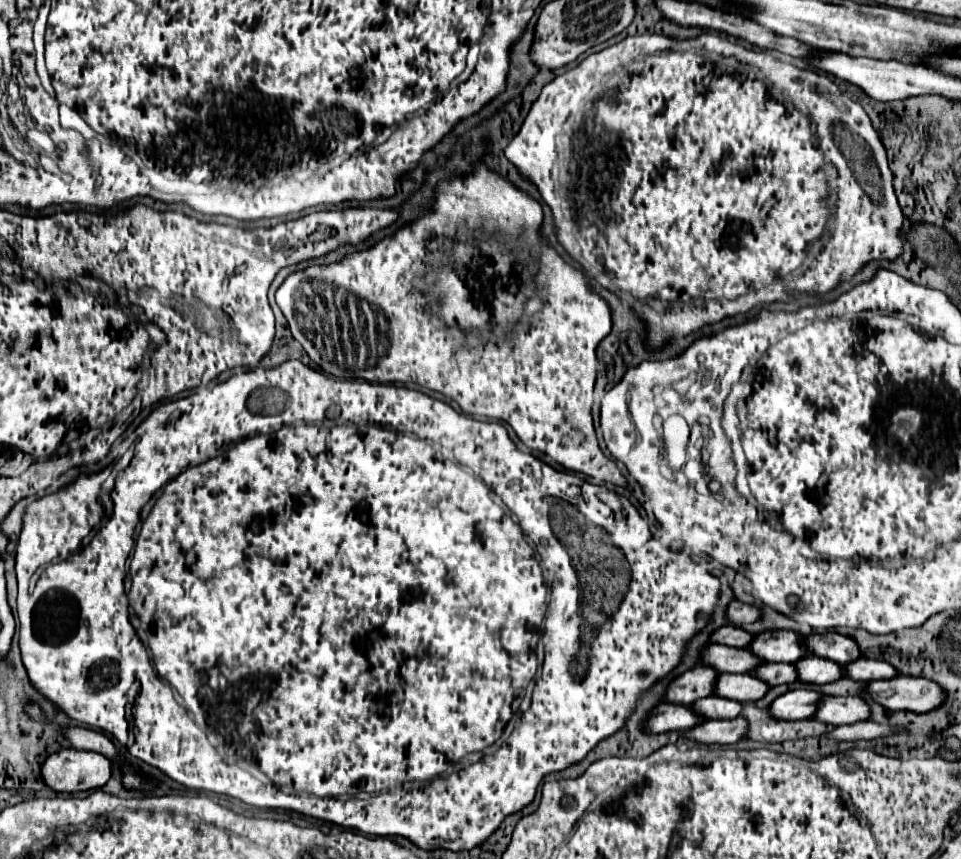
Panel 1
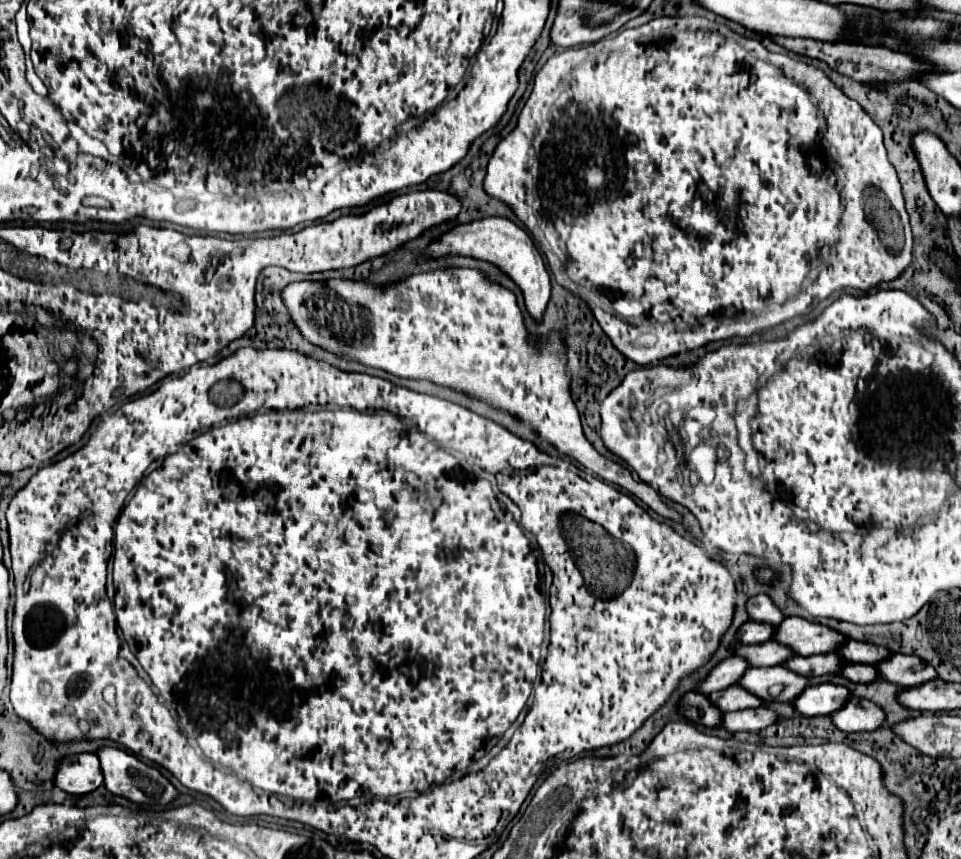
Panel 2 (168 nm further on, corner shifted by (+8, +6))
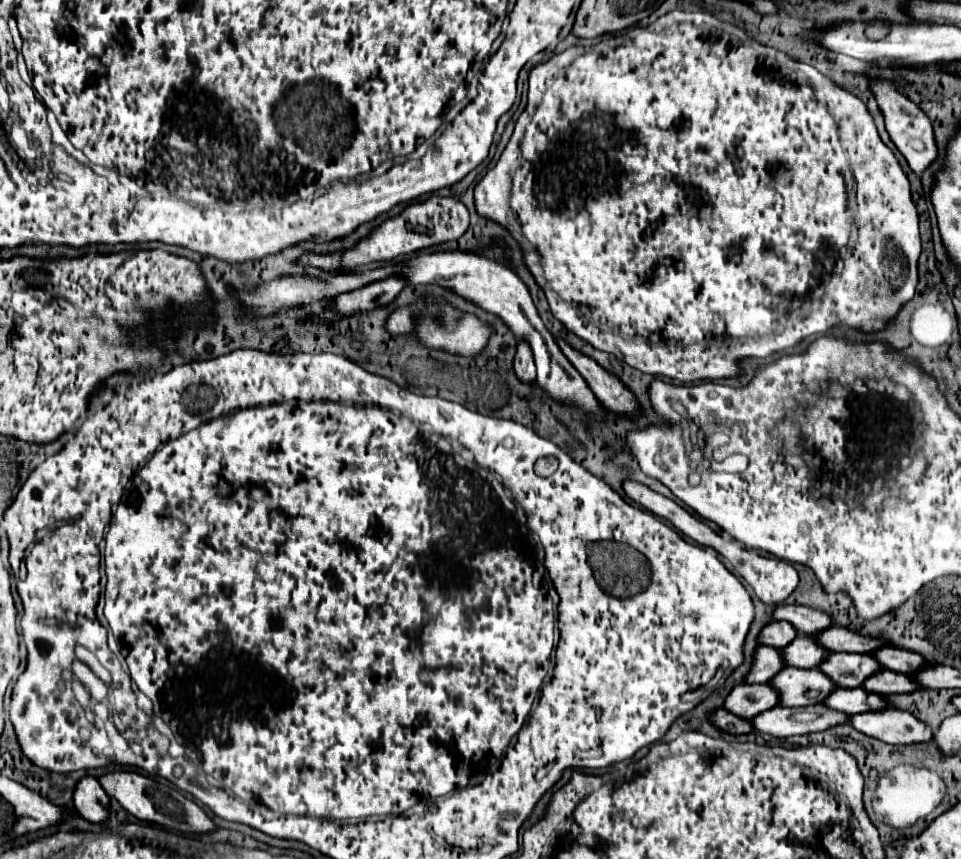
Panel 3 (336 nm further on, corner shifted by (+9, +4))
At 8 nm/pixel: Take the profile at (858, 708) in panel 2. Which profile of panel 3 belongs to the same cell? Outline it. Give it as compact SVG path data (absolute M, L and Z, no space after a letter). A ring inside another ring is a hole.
M889 707L875 713L859 713L851 717L851 725L875 739L881 739L891 745L911 745L911 743L929 743L933 731L927 723L919 721L907 711Z

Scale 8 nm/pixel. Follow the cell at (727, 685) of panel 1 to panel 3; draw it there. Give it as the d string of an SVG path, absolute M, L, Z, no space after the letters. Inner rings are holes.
M785 667L771 679L771 685L779 691L783 707L807 707L823 703L827 695L837 689L837 685L827 675L821 675L821 671L797 667ZM811 691L815 691L815 697L807 695Z

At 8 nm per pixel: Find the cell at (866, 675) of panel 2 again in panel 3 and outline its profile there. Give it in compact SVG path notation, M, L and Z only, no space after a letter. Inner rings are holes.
M883 669L877 675L871 675L865 683L863 683L865 691L871 693L881 693L881 695L901 695L901 693L913 693L919 689L917 681L911 675L901 675L889 669Z

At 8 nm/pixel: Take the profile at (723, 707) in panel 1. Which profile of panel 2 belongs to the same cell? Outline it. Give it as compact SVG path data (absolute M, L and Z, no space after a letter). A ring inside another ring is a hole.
M732 685L728 689L722 689L718 693L710 693L708 695L712 705L718 705L718 709L722 713L726 711L740 711L740 709L748 709L748 707L760 707L762 701L758 697L754 697L752 693L744 691L738 685Z

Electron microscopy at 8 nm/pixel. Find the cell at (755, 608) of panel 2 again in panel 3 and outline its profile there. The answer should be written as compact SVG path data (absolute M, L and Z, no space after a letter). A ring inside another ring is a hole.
M783 605L777 607L773 613L773 619L789 621L799 633L805 635L817 635L817 631L823 631L823 627L831 627L833 619L825 611L817 611L805 605Z

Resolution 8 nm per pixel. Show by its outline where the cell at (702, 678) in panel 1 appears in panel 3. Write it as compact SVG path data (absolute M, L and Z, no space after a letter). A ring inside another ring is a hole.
M761 645L755 651L755 661L747 675L747 683L769 683L769 679L773 679L773 675L777 675L777 671L781 671L783 667L785 659L781 655L781 649Z

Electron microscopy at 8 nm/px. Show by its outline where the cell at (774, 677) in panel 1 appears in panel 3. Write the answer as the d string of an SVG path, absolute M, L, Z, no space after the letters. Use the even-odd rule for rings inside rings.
M831 653L819 669L829 675L839 687L861 687L863 681L881 671L879 661L873 655L857 653Z

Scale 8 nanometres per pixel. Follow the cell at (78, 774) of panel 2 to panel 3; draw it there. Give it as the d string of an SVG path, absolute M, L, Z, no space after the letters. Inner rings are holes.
M83 777L73 797L79 815L91 823L105 823L109 819L111 799L95 777Z

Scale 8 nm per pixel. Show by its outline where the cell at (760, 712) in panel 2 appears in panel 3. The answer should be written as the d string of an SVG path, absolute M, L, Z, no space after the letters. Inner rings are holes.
M825 705L809 707L773 707L753 719L757 733L769 733L773 737L791 737L805 733L819 733L837 725L849 723L849 717L839 711L829 711Z

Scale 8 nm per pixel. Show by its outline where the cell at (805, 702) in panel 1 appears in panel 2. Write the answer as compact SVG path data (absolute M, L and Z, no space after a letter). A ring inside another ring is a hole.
M820 683L820 685L808 685L796 699L794 699L794 711L804 717L816 717L816 715L830 715L832 711L840 709L846 699L850 697L846 687L832 685L832 683Z

